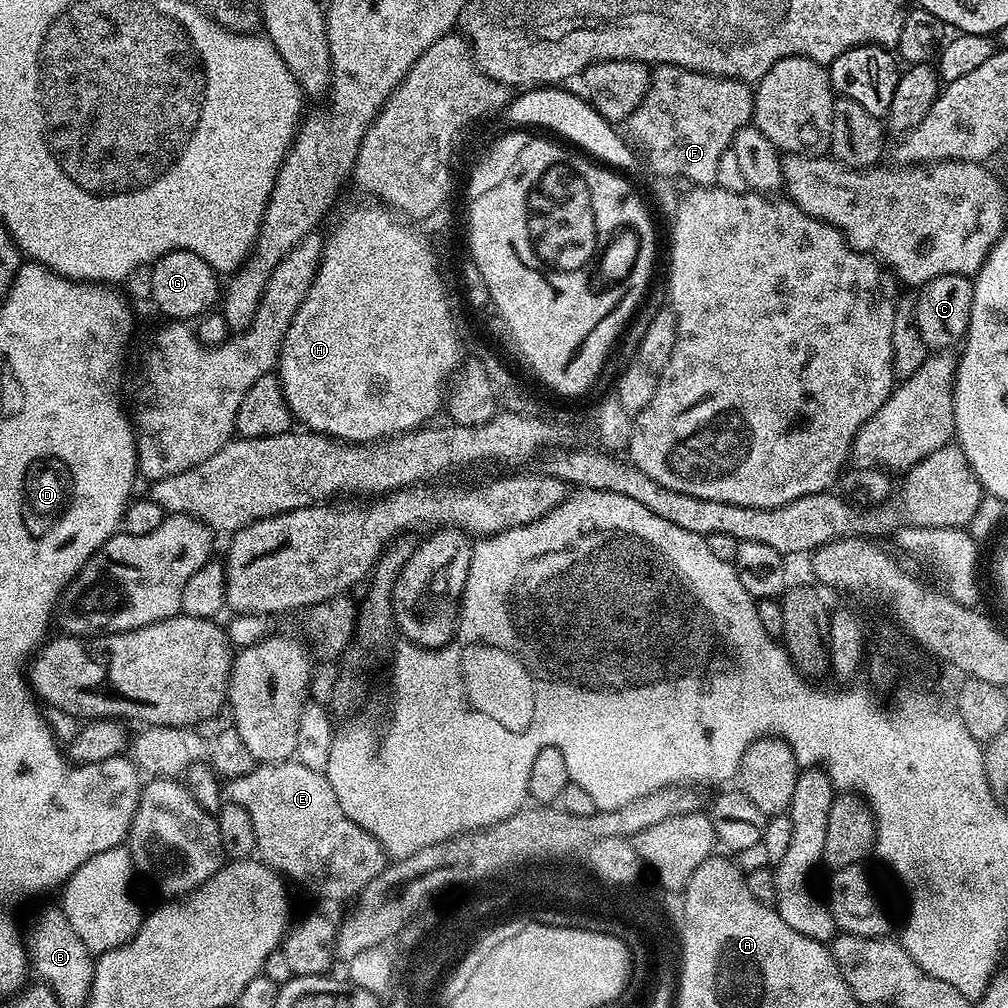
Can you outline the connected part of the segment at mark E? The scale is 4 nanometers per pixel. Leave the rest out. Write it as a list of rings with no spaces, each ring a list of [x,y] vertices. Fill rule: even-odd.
[[[294,759],[283,760],[280,764],[257,763],[250,774],[233,776],[227,781],[226,796],[231,803],[242,806],[242,810],[250,814],[259,859],[289,881],[309,884],[320,896],[351,901],[386,867],[386,853],[380,840],[362,830],[358,822],[346,818],[346,810],[338,806],[334,786],[330,786],[323,771],[315,772]]]

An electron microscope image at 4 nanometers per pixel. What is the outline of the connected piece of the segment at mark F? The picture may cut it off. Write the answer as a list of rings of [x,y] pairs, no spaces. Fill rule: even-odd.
[[[661,64],[651,73],[642,102],[628,116],[627,135],[657,177],[689,180],[692,186],[712,186],[717,183],[720,159],[725,159],[731,149],[734,134],[753,123],[753,110],[751,83]]]

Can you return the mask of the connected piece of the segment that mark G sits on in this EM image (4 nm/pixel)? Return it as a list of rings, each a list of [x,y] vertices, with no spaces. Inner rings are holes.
[[[170,250],[151,265],[154,274],[151,303],[160,312],[165,312],[172,322],[192,322],[213,311],[222,296],[221,277],[198,254],[190,250]],[[193,319],[193,320],[192,320]]]

